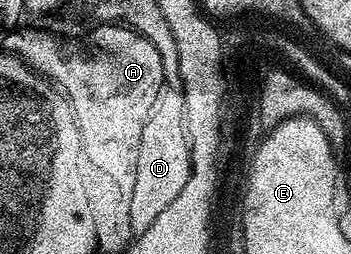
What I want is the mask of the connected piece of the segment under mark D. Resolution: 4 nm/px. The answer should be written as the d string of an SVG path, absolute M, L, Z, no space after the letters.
M155 21L147 28L146 36L161 58L162 83L158 86L156 100L149 109L149 118L141 131L137 153L137 173L134 177L133 196L129 203L129 223L132 236L138 237L149 229L157 216L165 211L181 193L191 172L190 143L187 142L184 121L184 85L181 81L177 43L172 30L163 21Z

